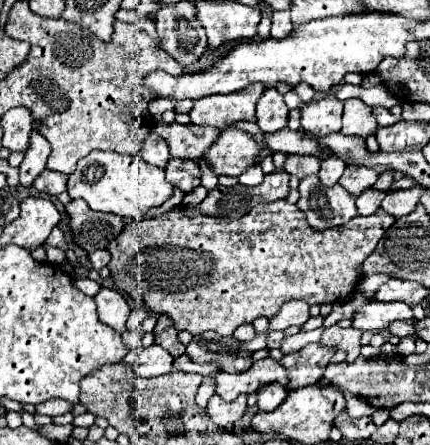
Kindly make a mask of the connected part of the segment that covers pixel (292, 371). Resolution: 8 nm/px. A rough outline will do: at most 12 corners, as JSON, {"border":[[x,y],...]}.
{"border":[[307,344],[279,364],[289,390],[315,384],[337,348]]}

